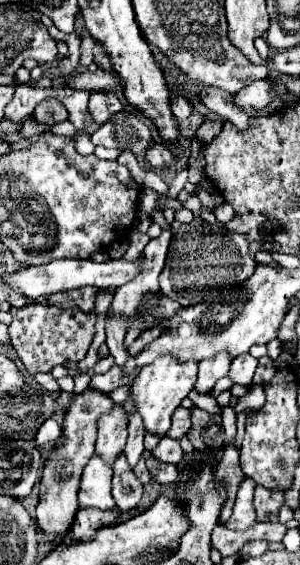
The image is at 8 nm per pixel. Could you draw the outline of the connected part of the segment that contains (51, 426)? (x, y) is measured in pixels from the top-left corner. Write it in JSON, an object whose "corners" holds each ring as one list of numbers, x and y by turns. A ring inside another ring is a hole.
{"corners":[[50,418,50,420,46,420,46,422,40,426,34,442,36,442,38,446,42,446,42,444,48,444,48,442,56,442,58,438,60,438,60,424,58,424,54,418]]}

